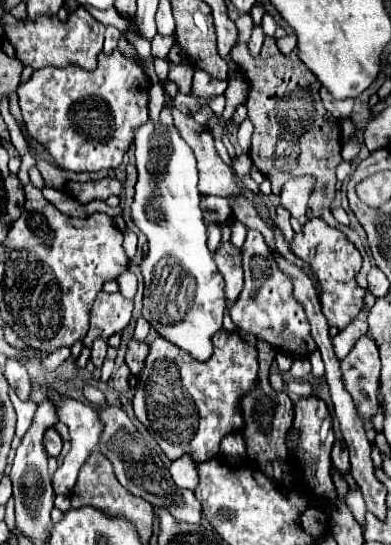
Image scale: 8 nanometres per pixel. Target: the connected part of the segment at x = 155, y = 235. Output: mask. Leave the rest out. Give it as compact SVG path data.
M150 120L142 128L136 130L136 168L138 168L138 182L136 182L136 196L132 202L132 224L146 234L148 238L148 256L140 262L140 270L144 276L144 308L142 316L152 324L152 328L178 348L186 350L194 360L208 360L212 356L212 336L222 328L222 316L226 308L226 296L224 296L224 278L220 270L216 268L212 254L206 246L206 226L202 218L200 208L200 192L196 188L198 184L198 170L196 170L196 158L191 148L180 138L180 134L170 128L170 152L166 152L166 170L160 176L154 176L148 170L150 164L150 146L148 140L152 132L156 130L156 124Z

